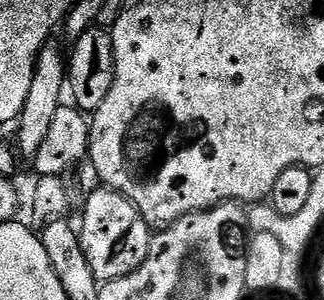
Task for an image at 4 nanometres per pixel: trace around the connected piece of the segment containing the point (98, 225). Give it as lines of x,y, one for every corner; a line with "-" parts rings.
98,187
82,209
80,236
92,275
99,283
105,283
136,271
140,263
148,259
152,226
142,218
140,211
127,197
111,189

